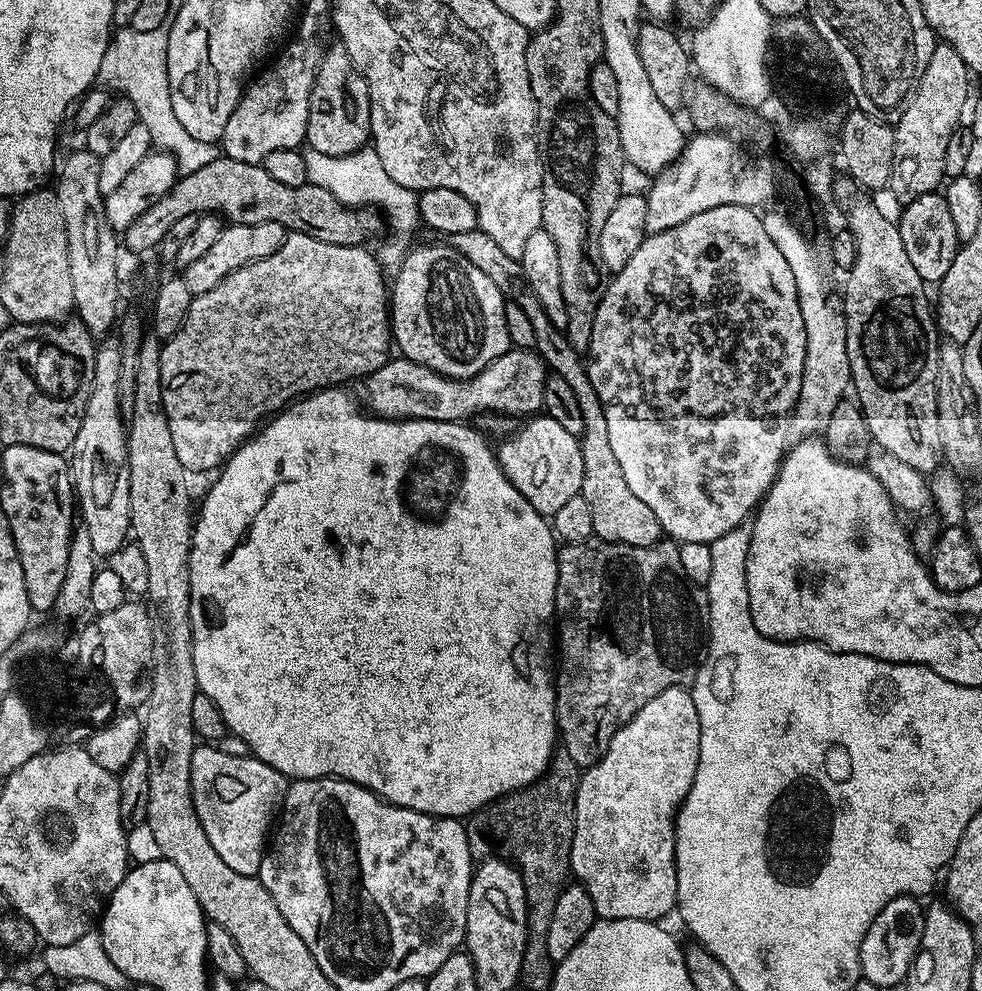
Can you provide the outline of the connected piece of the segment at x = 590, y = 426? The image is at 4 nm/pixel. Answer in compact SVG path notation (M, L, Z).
M479 230L454 234L450 237L450 246L454 250L458 250L458 254L462 254L467 260L474 262L474 266L478 266L478 270L482 270L486 274L486 278L490 278L490 282L494 282L494 286L498 286L498 290L504 295L505 301L522 306L522 311L526 314L526 318L530 318L530 327L534 330L534 342L536 343L534 351L536 355L544 361L545 365L555 375L566 378L570 390L574 390L574 398L578 398L580 420L584 424L583 433L579 437L580 449L582 450L582 486L580 491L586 498L586 502L590 502L590 515L594 518L595 539L609 540L615 544L626 544L628 546L659 544L662 539L662 529L658 518L654 518L654 510L650 510L650 506L646 506L646 502L642 502L642 498L638 498L638 494L634 494L634 490L630 490L630 486L622 474L622 466L618 466L618 458L614 458L614 450L610 447L610 433L606 431L604 407L590 382L585 361L582 359L581 353L568 341L567 335L558 326L554 326L554 322L550 322L550 314L546 314L546 310L542 310L542 302L538 302L538 294L534 294L534 290L528 285L520 261L503 253L498 246L494 246L494 242L490 242L490 238L485 232Z

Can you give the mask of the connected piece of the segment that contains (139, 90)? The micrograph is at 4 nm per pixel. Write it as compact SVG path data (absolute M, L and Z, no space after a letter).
M168 24L158 26L158 30L136 32L132 27L121 28L108 41L108 49L102 58L99 79L109 80L124 91L123 95L136 107L138 123L150 130L153 145L161 152L169 152L176 160L181 173L202 170L218 155L216 144L198 142L190 138L190 133L182 127L182 122L174 118L174 106L170 102L170 78L166 66L168 49Z

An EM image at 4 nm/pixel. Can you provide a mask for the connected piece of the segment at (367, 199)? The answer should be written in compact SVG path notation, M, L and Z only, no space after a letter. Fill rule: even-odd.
M365 146L357 150L354 154L346 154L345 156L318 154L318 150L308 148L307 151L304 152L304 157L306 158L308 183L314 186L322 186L322 190L330 190L330 194L334 194L334 198L338 198L340 203L347 204L348 207L357 210L363 209L363 204L377 204L378 207L385 208L392 216L415 217L417 215L417 193L411 188L398 186L398 182L394 182L394 178L390 178L390 174L386 174L386 170L382 170L382 162L378 158L375 148Z

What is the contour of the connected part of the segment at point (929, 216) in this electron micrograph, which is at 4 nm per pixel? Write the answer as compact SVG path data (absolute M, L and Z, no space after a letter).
M935 191L907 201L903 208L904 213L898 219L898 227L902 234L902 246L906 246L906 255L914 270L918 270L918 274L924 279L925 285L939 285L940 280L946 278L946 270L950 270L950 264L956 257L956 249L962 243L958 238L958 230L954 230L950 206L944 195Z

